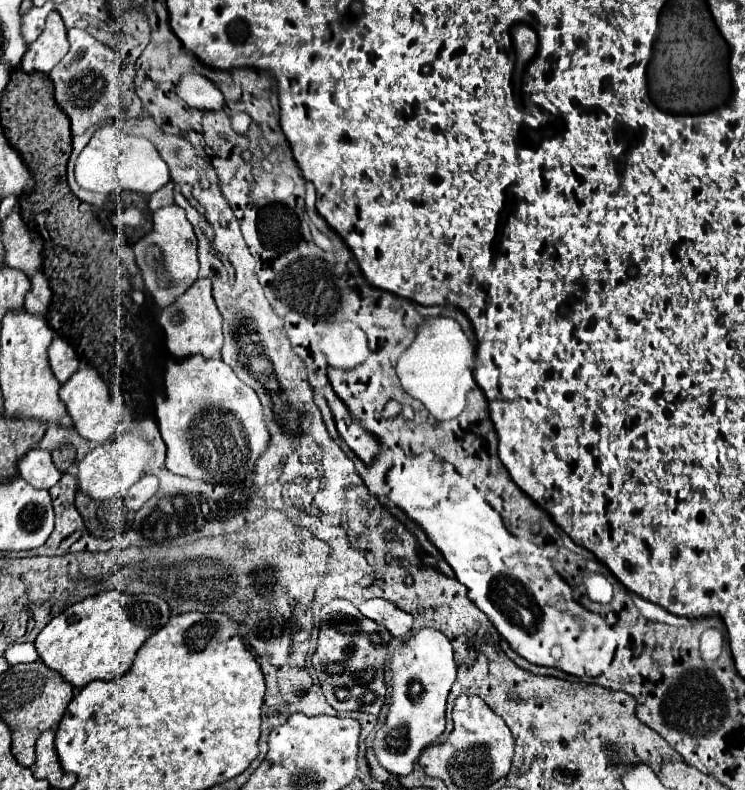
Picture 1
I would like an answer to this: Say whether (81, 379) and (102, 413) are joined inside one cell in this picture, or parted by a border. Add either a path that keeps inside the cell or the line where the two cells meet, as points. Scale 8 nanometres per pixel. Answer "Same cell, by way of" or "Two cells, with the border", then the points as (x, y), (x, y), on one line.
Same cell, by way of (87, 400)

